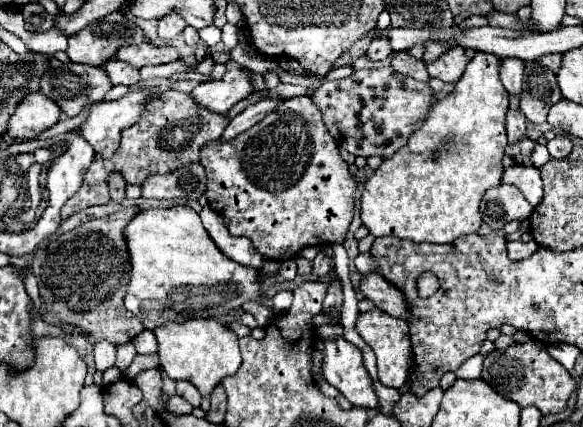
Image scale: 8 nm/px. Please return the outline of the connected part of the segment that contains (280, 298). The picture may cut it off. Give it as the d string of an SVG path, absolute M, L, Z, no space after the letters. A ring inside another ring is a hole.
M284 290L284 292L278 292L274 296L274 312L284 314L284 312L290 310L290 306L292 306L292 292Z

